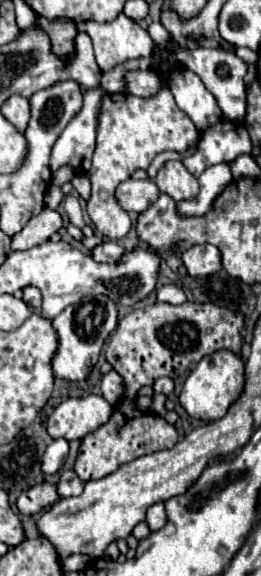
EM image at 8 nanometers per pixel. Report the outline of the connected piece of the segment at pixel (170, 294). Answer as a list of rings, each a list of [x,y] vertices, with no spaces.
[[[163,285],[163,287],[159,287],[157,289],[157,299],[159,301],[167,301],[171,305],[179,305],[179,303],[187,301],[183,289],[177,287],[177,285]]]

